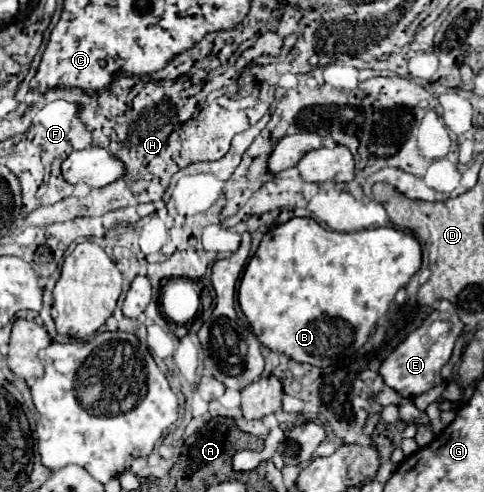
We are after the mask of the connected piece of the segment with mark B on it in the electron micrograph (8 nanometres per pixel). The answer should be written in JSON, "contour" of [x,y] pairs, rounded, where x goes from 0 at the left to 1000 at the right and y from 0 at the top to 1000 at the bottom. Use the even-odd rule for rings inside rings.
{"contour":[[[603,441],[591,453],[579,453],[574,461],[558,465],[541,482],[541,490],[533,498],[533,510],[525,514],[525,522],[508,539],[504,563],[500,563],[496,583],[492,583],[490,610],[496,612],[496,628],[504,632],[512,657],[521,661],[525,681],[533,685],[533,693],[545,705],[554,705],[562,713],[574,713],[574,717],[591,717],[599,730],[607,730],[616,738],[640,738],[640,742],[653,742],[653,746],[669,746],[669,734],[674,734],[674,746],[678,746],[694,722],[702,722],[719,709],[723,709],[723,717],[731,717],[731,713],[740,713],[740,705],[748,705],[756,697],[756,689],[764,685],[764,673],[773,669],[777,652],[802,632],[802,620],[814,612],[818,591],[839,583],[847,563],[864,547],[868,547],[868,494],[860,490],[860,482],[851,474],[839,474],[839,470],[814,465],[814,461],[752,465],[752,470],[736,470],[736,474],[698,474],[698,470],[678,470],[678,465],[661,461],[640,441]]]}

